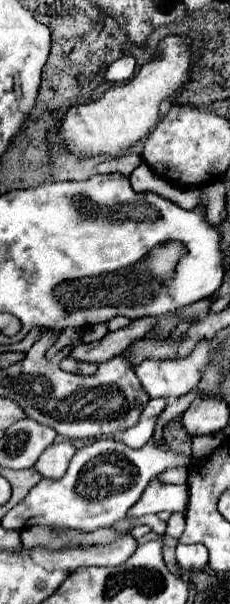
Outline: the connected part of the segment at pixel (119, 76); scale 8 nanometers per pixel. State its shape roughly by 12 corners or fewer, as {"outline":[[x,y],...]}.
{"outline":[[121,56],[109,68],[109,82],[127,82],[135,72],[135,58]]}

